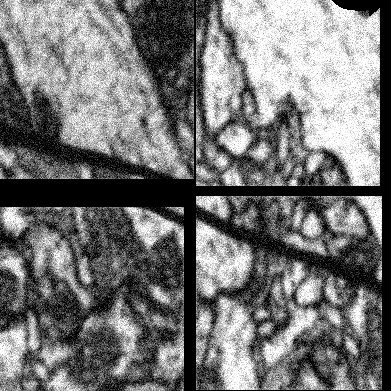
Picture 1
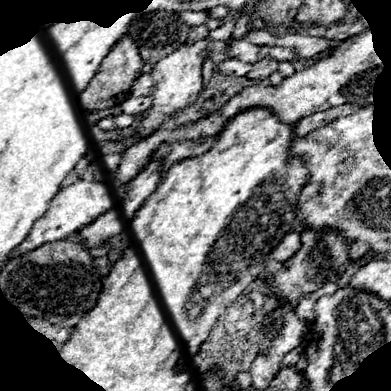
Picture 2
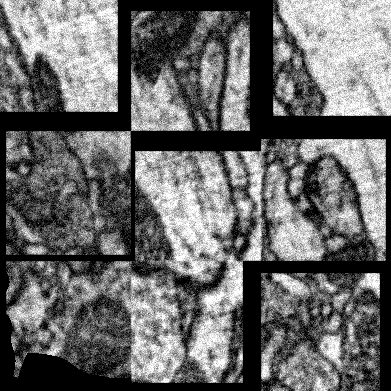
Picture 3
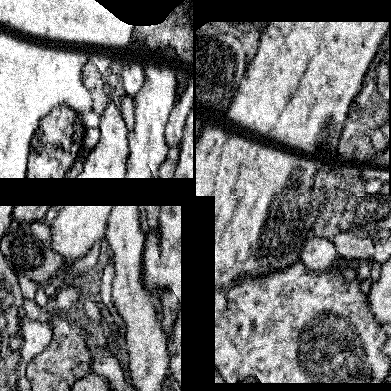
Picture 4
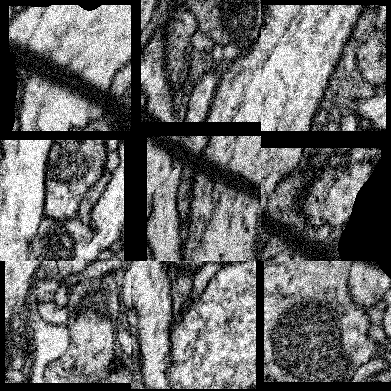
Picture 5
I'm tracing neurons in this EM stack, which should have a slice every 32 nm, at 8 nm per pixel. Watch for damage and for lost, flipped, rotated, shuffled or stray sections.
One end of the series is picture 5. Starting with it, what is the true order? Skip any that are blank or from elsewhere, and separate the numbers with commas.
5, 4, 3, 2, 1

